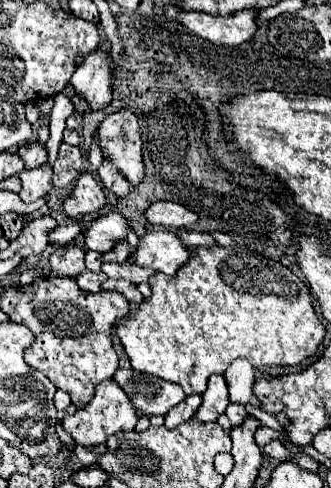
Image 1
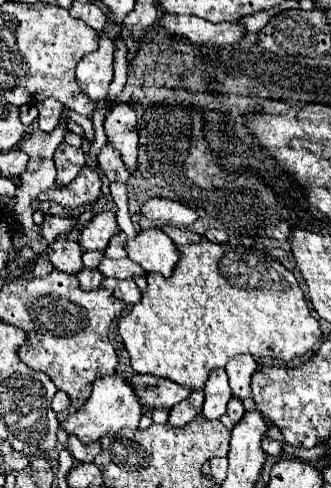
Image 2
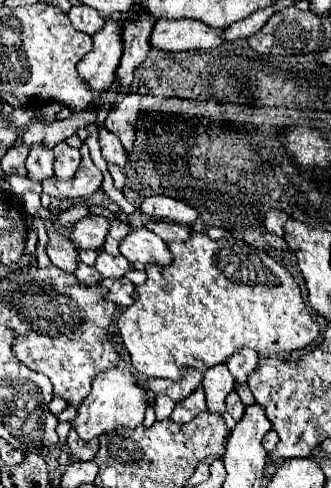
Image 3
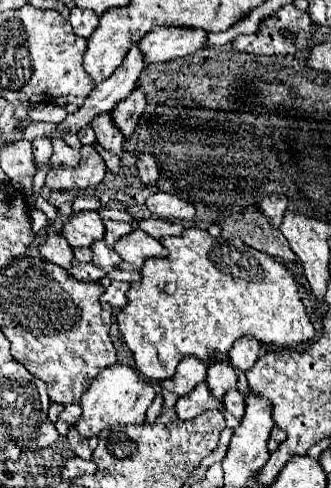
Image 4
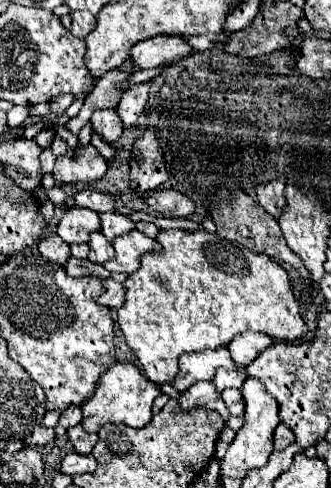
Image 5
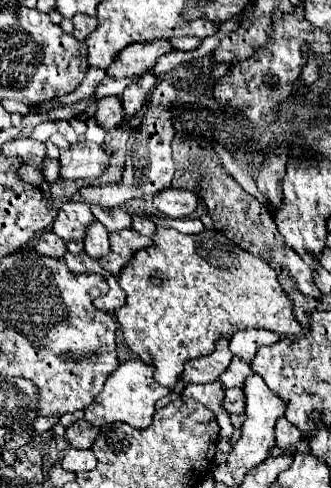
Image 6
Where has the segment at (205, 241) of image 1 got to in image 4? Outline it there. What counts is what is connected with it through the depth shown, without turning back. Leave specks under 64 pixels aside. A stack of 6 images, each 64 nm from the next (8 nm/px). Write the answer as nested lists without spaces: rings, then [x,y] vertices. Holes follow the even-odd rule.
[[[148,218],[148,220],[140,220],[138,228],[144,230],[146,234],[160,238],[166,234],[180,234],[184,228],[178,222],[168,222],[168,220],[158,220],[158,218]]]

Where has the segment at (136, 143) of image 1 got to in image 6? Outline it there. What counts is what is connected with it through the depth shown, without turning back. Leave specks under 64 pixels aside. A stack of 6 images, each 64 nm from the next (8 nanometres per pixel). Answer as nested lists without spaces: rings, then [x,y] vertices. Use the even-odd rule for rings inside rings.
[[[150,68],[148,72],[140,74],[140,78],[136,82],[132,82],[126,90],[124,90],[124,96],[122,96],[122,106],[126,110],[126,114],[136,114],[144,102],[146,102],[146,94],[156,86],[158,78],[154,76],[154,70]]]

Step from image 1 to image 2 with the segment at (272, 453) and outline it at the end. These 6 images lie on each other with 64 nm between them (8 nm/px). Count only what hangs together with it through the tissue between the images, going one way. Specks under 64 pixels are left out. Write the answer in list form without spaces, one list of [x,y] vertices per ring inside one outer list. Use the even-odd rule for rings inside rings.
[[[264,436],[262,448],[264,448],[264,452],[266,452],[268,456],[272,456],[272,458],[280,458],[280,456],[282,456],[282,444],[280,444],[278,440],[272,440],[272,438],[266,438],[266,436]]]

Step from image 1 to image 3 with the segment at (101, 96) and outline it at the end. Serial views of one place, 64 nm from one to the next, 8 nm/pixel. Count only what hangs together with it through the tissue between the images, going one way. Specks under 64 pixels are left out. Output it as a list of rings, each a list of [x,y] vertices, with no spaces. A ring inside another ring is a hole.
[[[128,14],[108,16],[104,28],[92,36],[92,44],[94,44],[92,50],[78,62],[78,72],[90,84],[90,90],[94,94],[104,92],[116,78],[116,68],[118,68],[120,58],[122,58],[122,26],[124,26],[126,18],[128,18]]]

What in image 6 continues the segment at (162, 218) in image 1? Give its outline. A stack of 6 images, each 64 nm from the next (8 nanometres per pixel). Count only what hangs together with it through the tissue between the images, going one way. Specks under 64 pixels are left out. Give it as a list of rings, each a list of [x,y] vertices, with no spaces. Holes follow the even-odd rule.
[[[168,188],[154,196],[152,200],[154,208],[168,218],[188,218],[196,212],[198,208],[198,196],[190,190],[178,190],[178,188]]]

